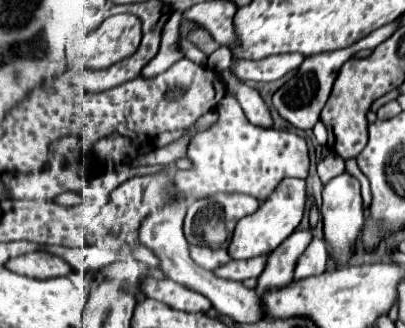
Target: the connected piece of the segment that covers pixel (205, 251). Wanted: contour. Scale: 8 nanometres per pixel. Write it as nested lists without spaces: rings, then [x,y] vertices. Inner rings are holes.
[[[189,246],[191,260],[205,270],[213,270],[225,262],[229,262],[229,254],[225,248],[209,248],[209,246]]]

